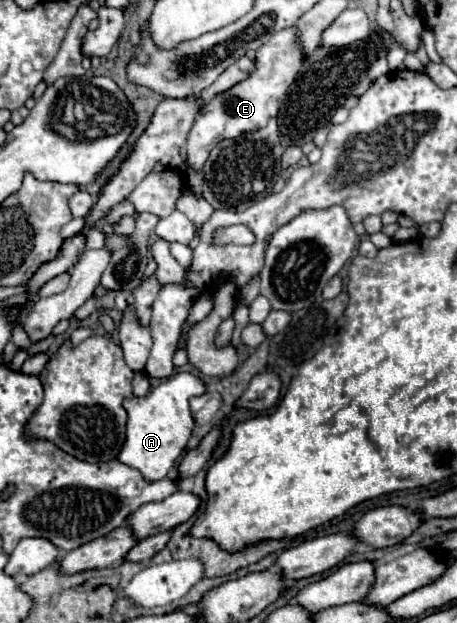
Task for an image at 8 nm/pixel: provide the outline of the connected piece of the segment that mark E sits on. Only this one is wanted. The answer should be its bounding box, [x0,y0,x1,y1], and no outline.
[188,26,304,170]

